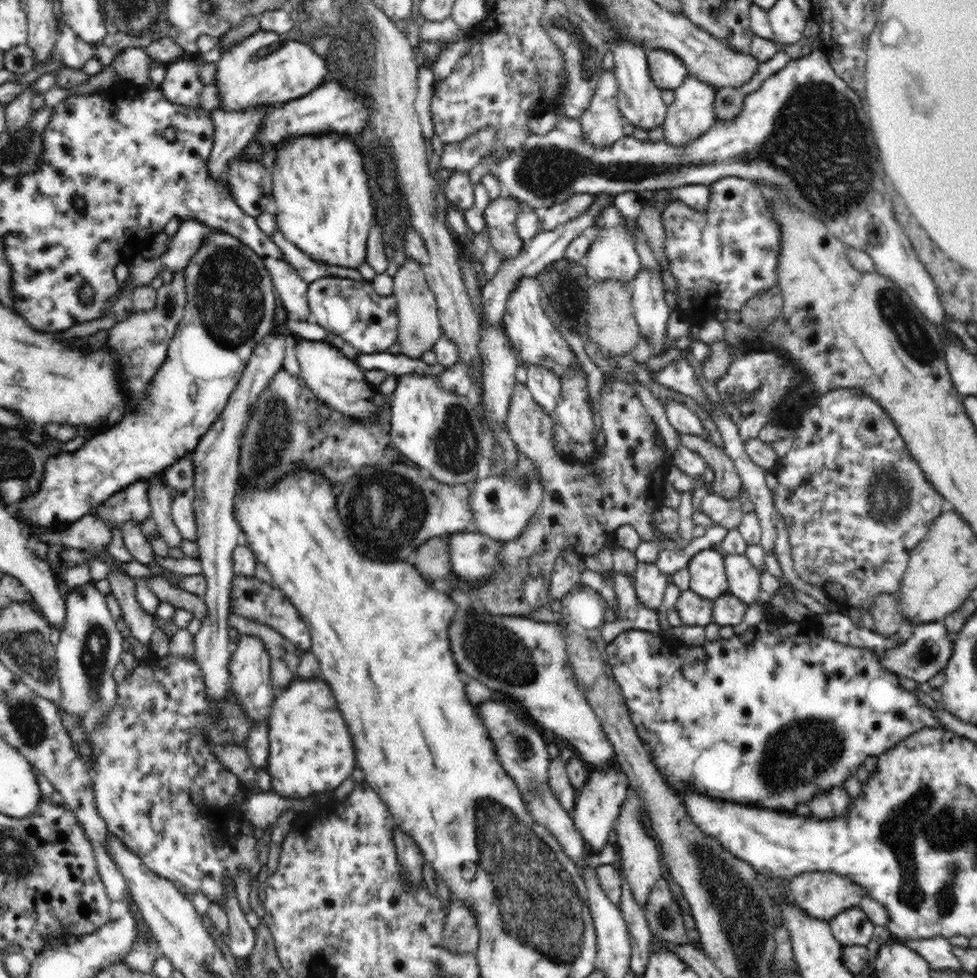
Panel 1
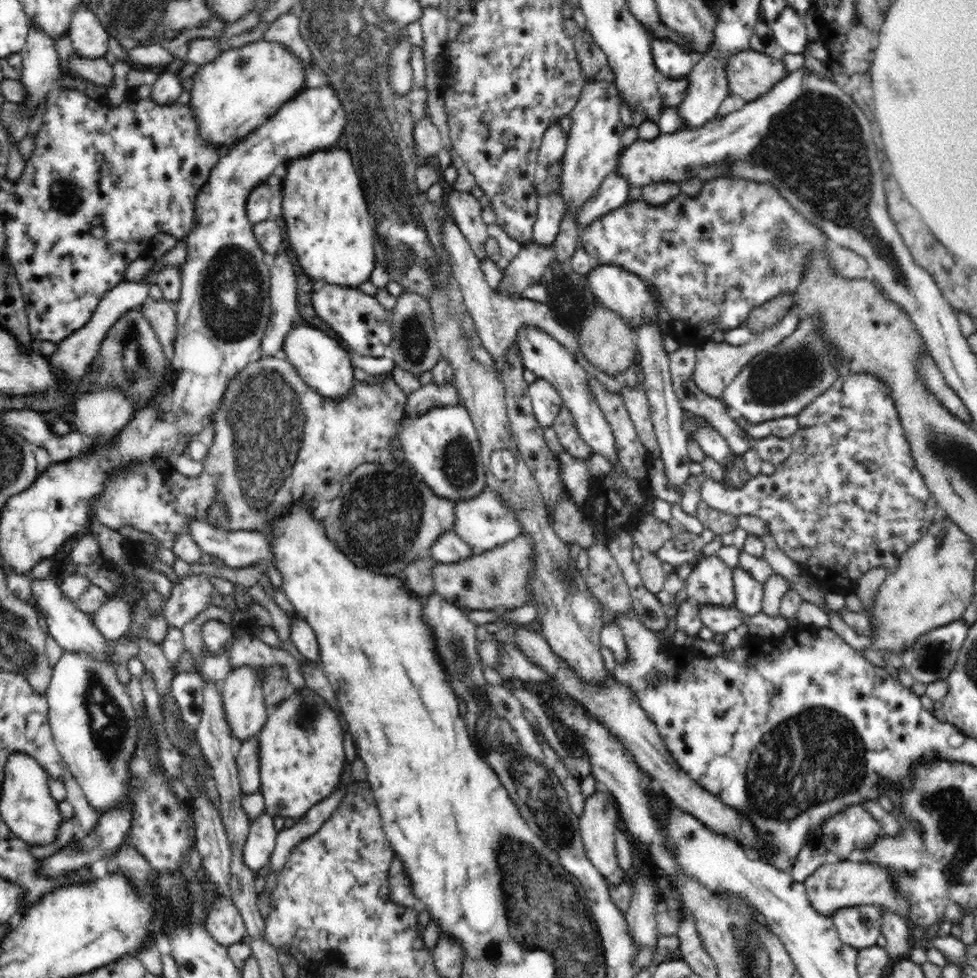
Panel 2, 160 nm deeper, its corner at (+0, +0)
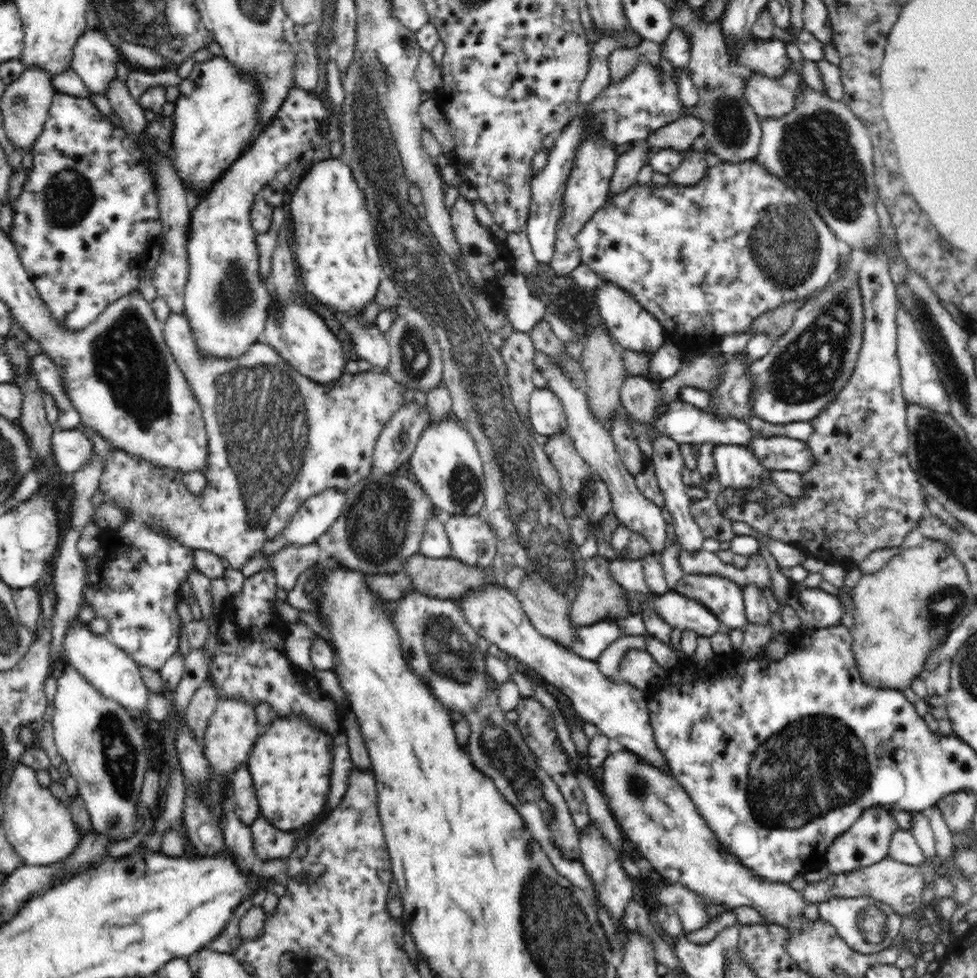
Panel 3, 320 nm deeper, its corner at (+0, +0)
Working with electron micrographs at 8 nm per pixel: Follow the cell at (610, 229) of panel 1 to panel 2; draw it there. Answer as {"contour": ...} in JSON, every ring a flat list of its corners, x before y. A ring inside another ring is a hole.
{"contour":[[600,264,588,272,587,279,595,300,612,312,619,314,626,324,634,328,634,332,646,322,659,320,656,302,649,288,639,276,613,264]]}

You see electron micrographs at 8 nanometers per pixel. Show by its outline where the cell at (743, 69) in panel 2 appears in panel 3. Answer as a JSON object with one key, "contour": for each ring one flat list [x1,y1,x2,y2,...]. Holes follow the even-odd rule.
{"contour":[[791,69,772,80,757,72,746,73,745,98,761,118,782,118,794,110,803,86,802,77]]}

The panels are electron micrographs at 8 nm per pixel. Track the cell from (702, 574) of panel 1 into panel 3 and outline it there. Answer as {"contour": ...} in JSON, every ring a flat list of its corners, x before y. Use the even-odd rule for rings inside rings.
{"contour":[[685,575,675,591,700,601,729,630,744,628,746,618,742,589,732,580,720,575]]}

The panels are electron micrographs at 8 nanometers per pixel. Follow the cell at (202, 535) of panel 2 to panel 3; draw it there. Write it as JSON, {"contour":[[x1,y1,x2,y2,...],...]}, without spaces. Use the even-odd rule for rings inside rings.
{"contour":[[314,542,304,546,288,544,280,552,266,558,270,562,271,575,277,586,290,591,296,586,298,577,318,563,318,556,320,556,320,547]]}

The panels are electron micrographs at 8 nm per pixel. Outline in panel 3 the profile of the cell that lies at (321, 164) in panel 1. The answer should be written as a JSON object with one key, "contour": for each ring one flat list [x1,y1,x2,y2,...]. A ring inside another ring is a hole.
{"contour":[[342,157,327,158,314,163,305,173,294,191,291,203,291,219,294,222,292,247,295,261,300,266,302,284,328,309,344,314,360,314,378,292,382,272,382,260,374,242,375,226,366,206,362,189,356,184,350,166]]}

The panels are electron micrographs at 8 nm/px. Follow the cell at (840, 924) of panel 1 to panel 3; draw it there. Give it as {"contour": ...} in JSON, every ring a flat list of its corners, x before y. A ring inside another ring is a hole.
{"contour":[[868,896,858,898,831,898,818,905,821,920,829,923,848,947,862,955,872,955,889,949,900,932,904,917,896,915,885,903]]}

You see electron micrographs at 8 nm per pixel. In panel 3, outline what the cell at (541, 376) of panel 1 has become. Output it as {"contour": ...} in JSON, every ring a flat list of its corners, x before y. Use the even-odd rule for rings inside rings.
{"contour":[[535,388,529,400,529,419,539,435,552,437,567,430,567,418,560,399,549,388]]}

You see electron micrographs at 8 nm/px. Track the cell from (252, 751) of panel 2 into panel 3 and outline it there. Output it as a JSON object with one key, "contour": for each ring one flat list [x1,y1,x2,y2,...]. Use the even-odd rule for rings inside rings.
{"contour":[[242,764,242,766,231,775,230,785,231,798,233,798,235,804,235,812,237,812,239,819,246,826,252,826,260,812,254,781,247,764]]}

